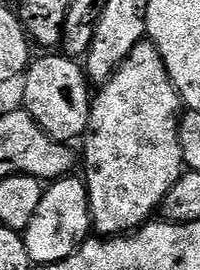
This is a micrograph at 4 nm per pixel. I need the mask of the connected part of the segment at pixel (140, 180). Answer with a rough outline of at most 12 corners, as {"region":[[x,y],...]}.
{"region":[[154,44],[97,89],[92,228],[138,231],[182,177],[182,97]]}

